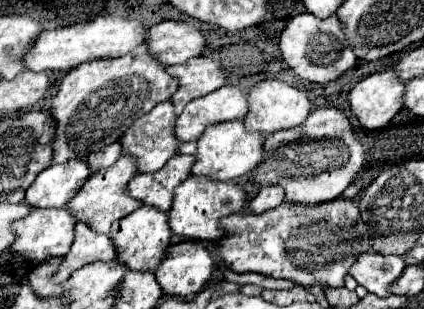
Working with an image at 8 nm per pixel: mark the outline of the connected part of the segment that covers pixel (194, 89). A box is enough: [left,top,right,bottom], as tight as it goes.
[167,56,227,116]

